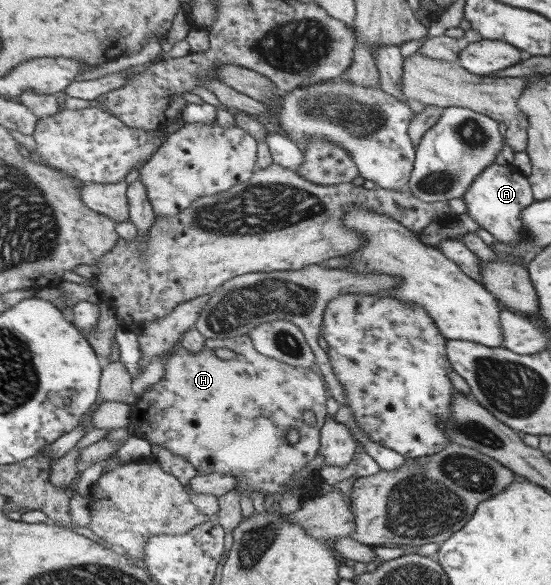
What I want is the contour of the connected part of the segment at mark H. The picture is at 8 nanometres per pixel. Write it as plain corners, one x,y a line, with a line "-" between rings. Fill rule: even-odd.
249,334
231,339
208,339
207,347
203,349
203,351
199,351
199,353
191,353
191,349
183,349
183,346
179,345
177,349
168,354
162,362
165,371
163,378
154,386
149,387
146,392
139,397
137,403
131,406
130,425
133,427
133,435
161,445
170,450
174,455
180,455
194,466
199,475
224,473
225,475
235,476
235,478
239,480
237,481
236,487
236,490
239,492
239,497
240,493
250,496
253,491
260,492
263,496
271,495
272,493
282,493
285,496
285,500
277,499
276,503
284,502
286,507
289,507
290,504
297,507
302,504
302,501
317,497
313,495
319,492
319,486
323,484
323,477
319,475
318,471
314,473
314,477
309,475
309,485
305,485
305,488
301,486
297,487
297,485
293,485
293,488
290,488
287,483
289,483
289,481
293,482
295,475
299,475
299,473
307,467
307,463
311,463
311,461
317,457
322,447
322,427
325,425
328,415
327,389
325,389
325,381
321,379
321,375
317,375
315,371
311,371
309,368
297,368
293,365
278,361
277,359
262,355
255,349
255,345
253,345
253,341
251,341
251,336
-
219,348
232,351
235,353
235,357
229,361
219,359
219,357
215,355
215,349
-
305,411
311,411
315,415
316,423
314,425
307,425
307,423
305,423
305,419
303,419
303,417
305,417
-
293,428
296,429
300,438
298,442
291,444
287,442
285,437
287,437
287,431

